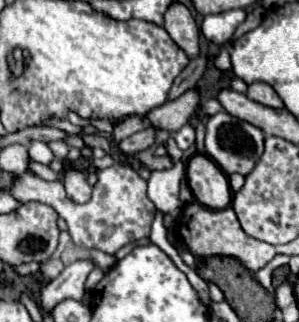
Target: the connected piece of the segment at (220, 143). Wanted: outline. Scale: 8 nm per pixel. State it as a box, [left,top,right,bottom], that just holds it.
[204,111,264,175]

